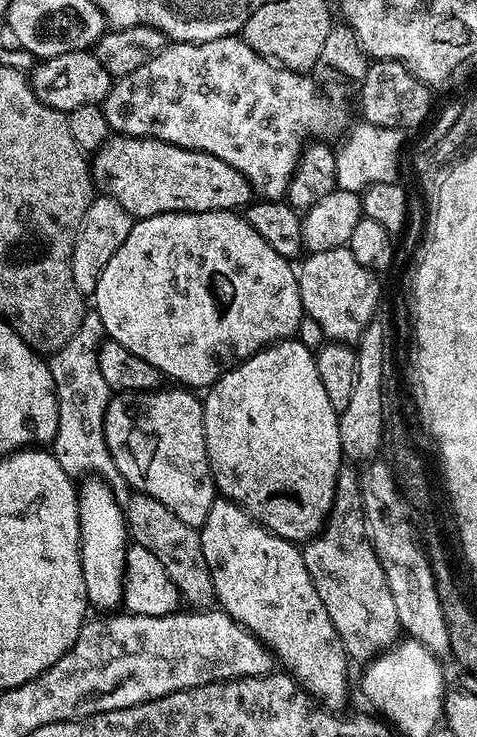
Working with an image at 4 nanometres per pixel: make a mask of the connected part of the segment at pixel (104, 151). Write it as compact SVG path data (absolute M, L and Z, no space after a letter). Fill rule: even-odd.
M119 134L113 135L107 143L101 145L101 147L97 149L91 157L90 171L95 191L110 197L114 202L118 202L118 206L125 208L129 216L133 218L157 216L163 212L226 212L229 210L244 210L247 209L254 200L254 193L246 182L244 175L238 170L231 168L226 162L216 160L205 152L197 152L188 148L178 148L173 146L173 144L166 144L162 140L154 140L151 138L135 138L133 136L122 136Z

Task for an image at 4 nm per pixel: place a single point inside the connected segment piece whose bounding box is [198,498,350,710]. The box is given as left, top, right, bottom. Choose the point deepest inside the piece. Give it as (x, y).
(261, 581)

